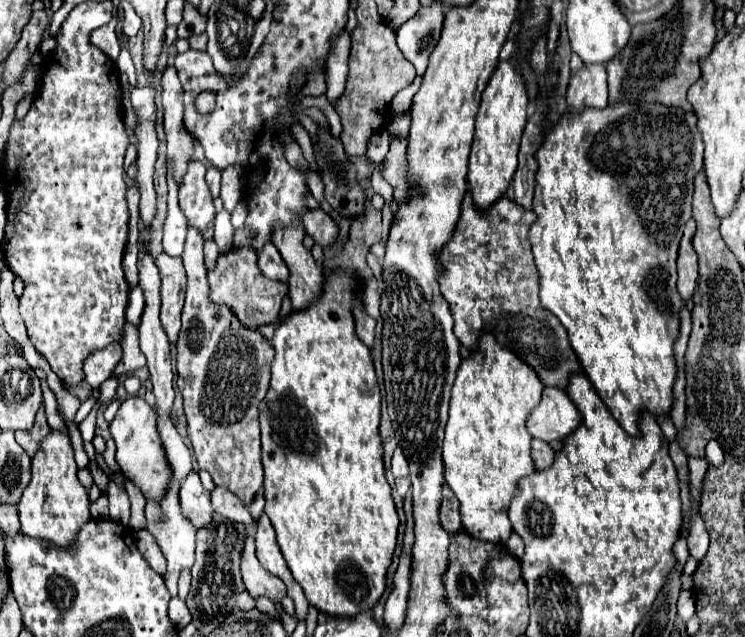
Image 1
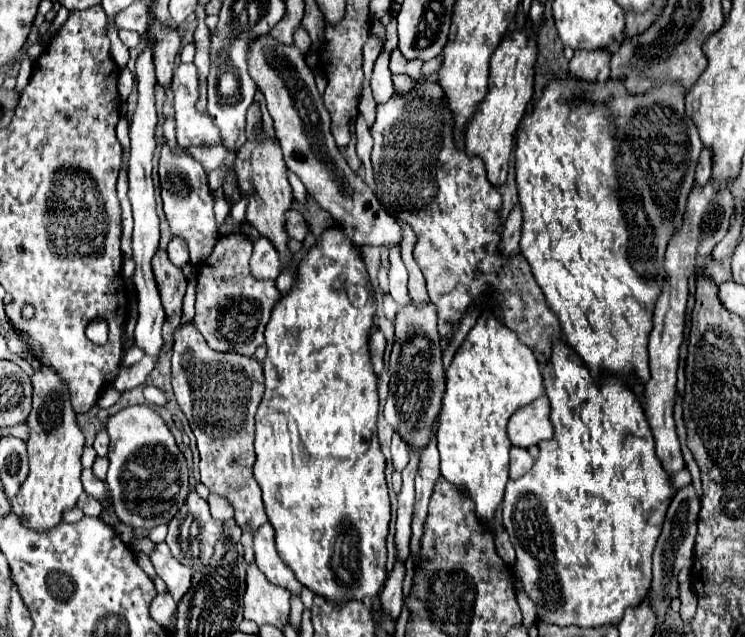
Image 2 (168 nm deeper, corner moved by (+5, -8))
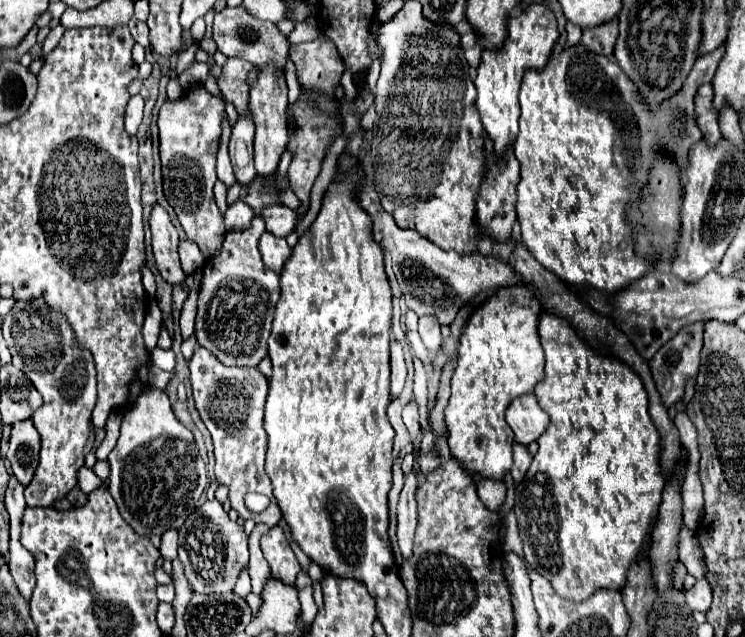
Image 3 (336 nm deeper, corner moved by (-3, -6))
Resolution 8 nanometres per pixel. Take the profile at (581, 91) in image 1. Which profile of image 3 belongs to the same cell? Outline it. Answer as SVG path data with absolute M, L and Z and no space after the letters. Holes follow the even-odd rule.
M618 21L604 23L596 29L584 29L582 35L582 45L594 53L600 53L602 57L612 59L614 57L614 45L618 37Z

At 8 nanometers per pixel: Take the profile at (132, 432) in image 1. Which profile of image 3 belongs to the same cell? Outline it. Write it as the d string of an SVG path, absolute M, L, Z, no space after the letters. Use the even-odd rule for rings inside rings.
M152 387L124 411L120 437L114 451L108 455L108 463L108 491L114 497L122 519L138 535L162 535L172 527L182 527L208 481L192 433L174 417L168 395L162 389Z

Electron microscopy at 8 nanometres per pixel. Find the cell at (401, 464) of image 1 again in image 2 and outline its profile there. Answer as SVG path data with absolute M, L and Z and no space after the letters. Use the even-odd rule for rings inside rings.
M398 433L392 437L392 463L396 471L402 471L402 467L408 465L408 443Z

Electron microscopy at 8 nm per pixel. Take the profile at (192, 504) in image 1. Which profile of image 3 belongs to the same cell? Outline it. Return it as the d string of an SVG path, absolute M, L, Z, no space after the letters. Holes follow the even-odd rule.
M216 499L204 501L178 529L178 559L186 567L194 593L226 593L234 589L238 571L248 563L248 537Z

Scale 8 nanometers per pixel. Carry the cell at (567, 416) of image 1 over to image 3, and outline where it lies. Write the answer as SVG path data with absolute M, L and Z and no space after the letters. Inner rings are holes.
M534 393L522 395L512 401L512 405L506 409L506 423L514 431L516 441L522 445L536 441L550 425L548 413L540 409Z

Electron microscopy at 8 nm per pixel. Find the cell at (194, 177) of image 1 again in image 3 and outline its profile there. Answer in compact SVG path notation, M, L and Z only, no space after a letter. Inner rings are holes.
M204 87L186 89L176 103L166 101L158 115L164 195L176 211L186 237L200 247L206 259L220 251L226 235L226 227L212 193L216 183L216 151L222 133L222 115L224 103Z

